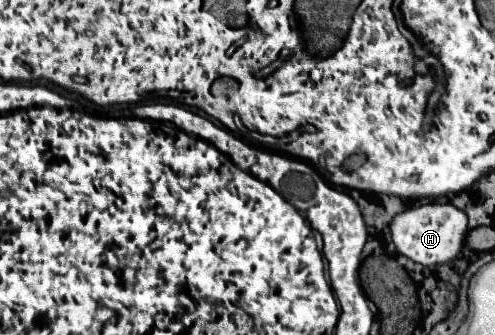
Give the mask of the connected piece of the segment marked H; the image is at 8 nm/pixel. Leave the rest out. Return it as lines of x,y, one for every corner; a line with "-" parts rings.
425,204
419,208
407,208
391,222
397,252
423,266
439,266
457,260
465,248
467,232
467,216
453,204

